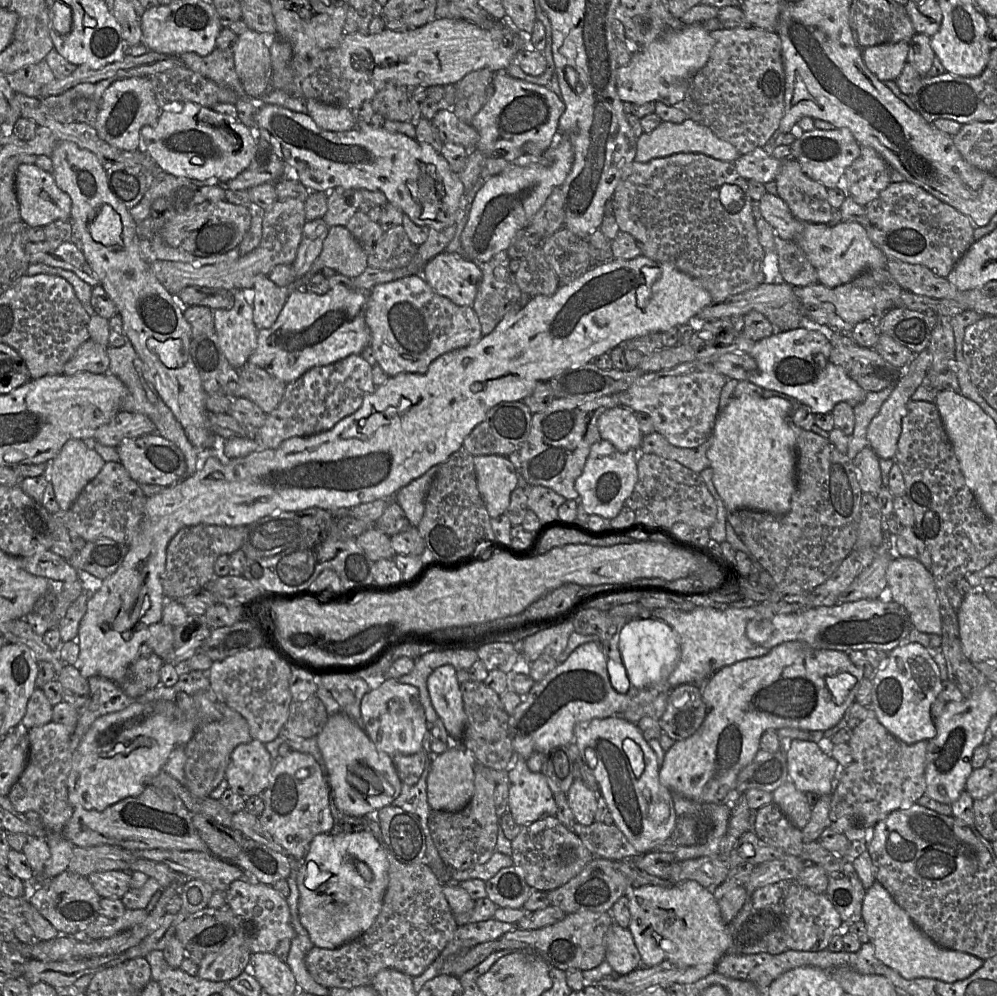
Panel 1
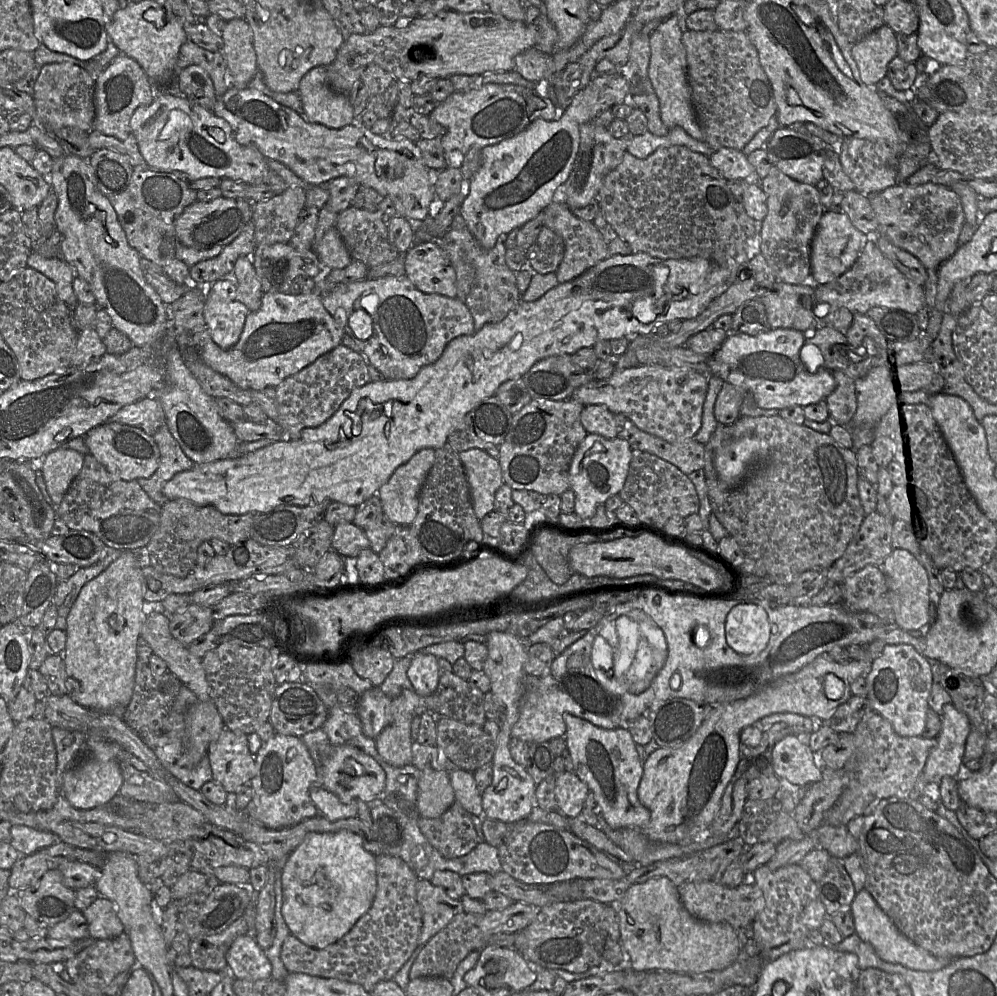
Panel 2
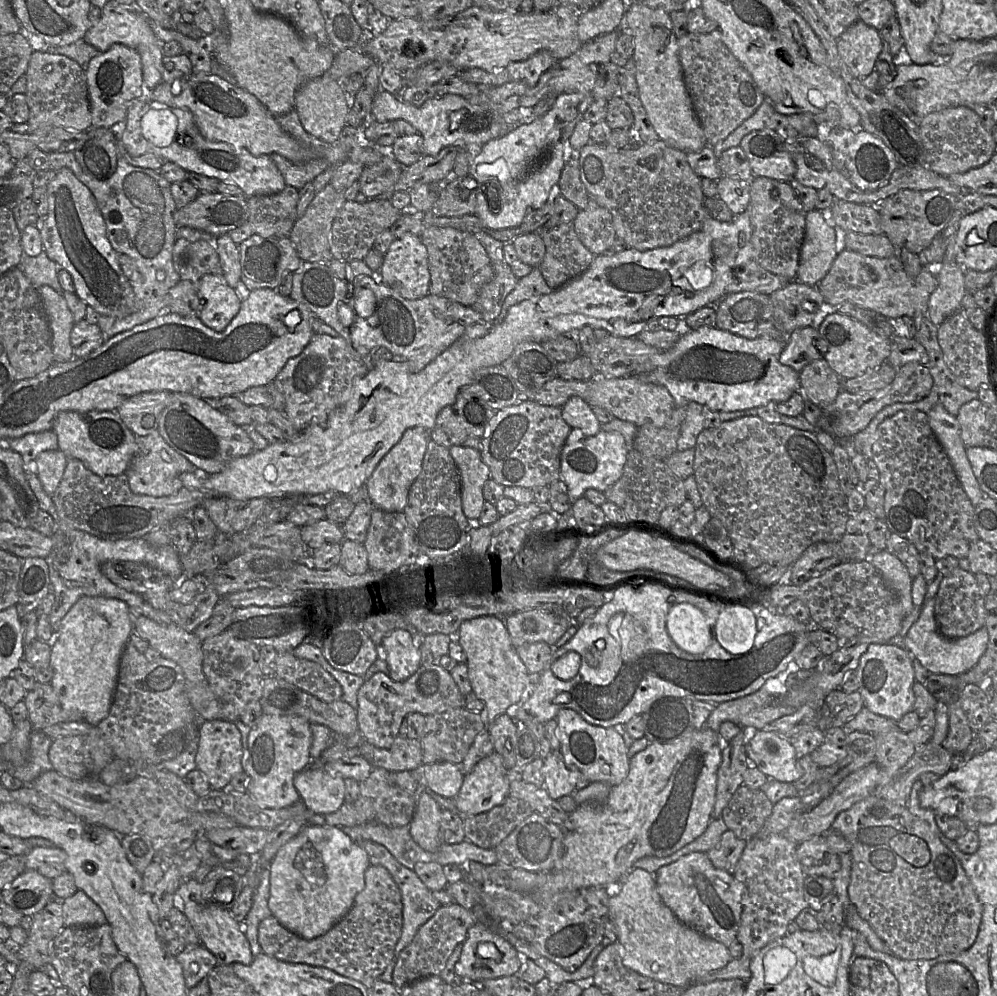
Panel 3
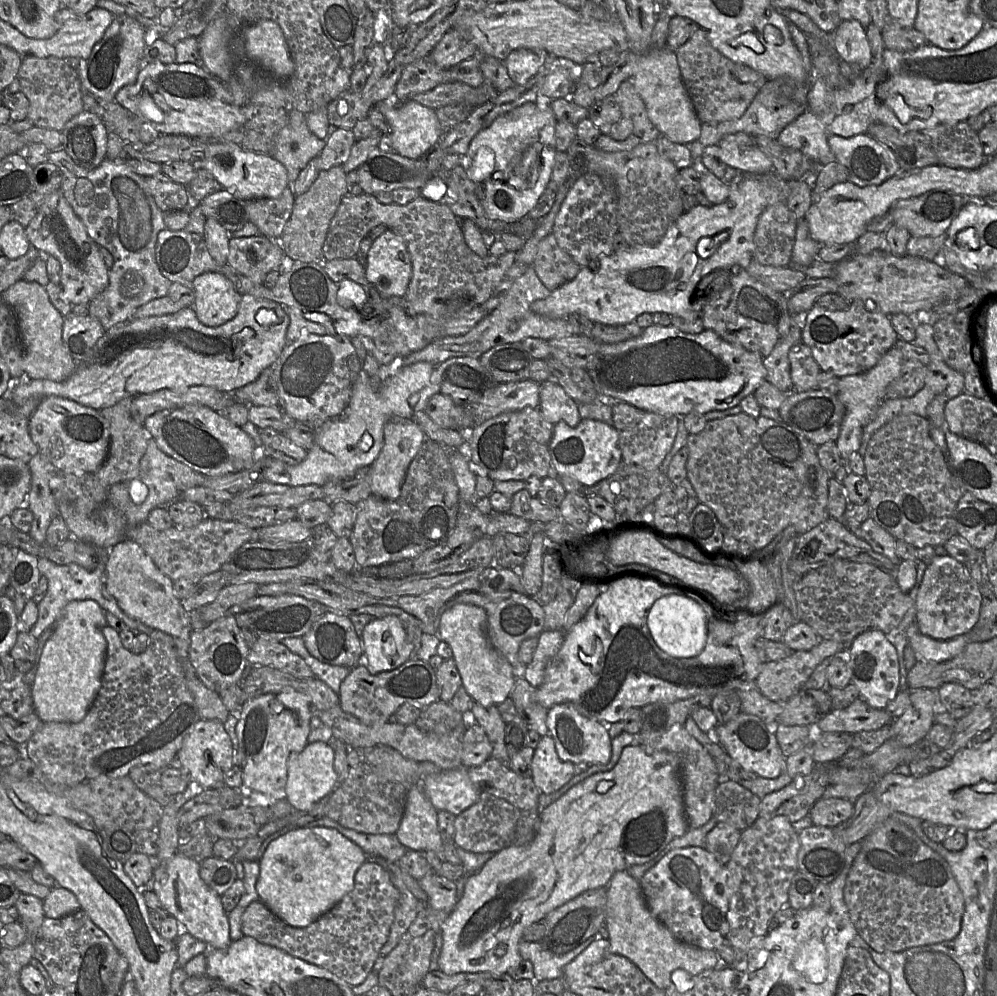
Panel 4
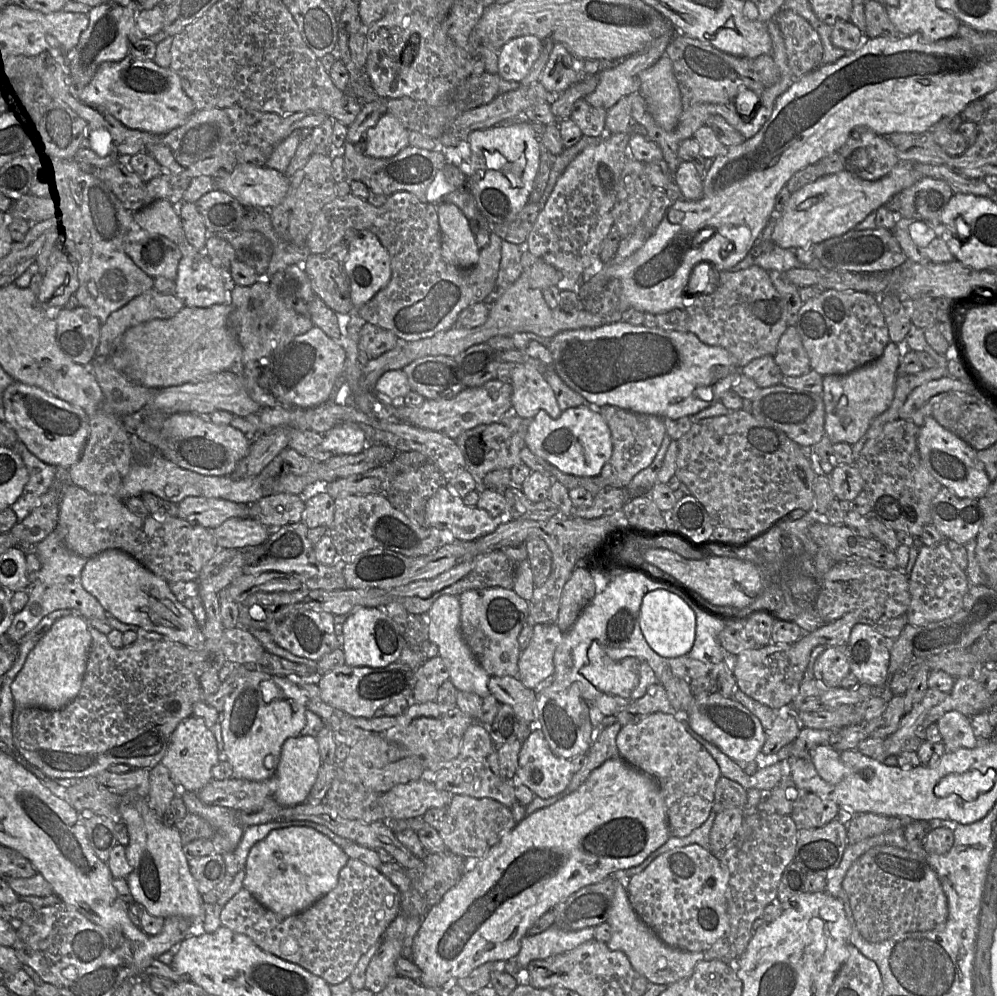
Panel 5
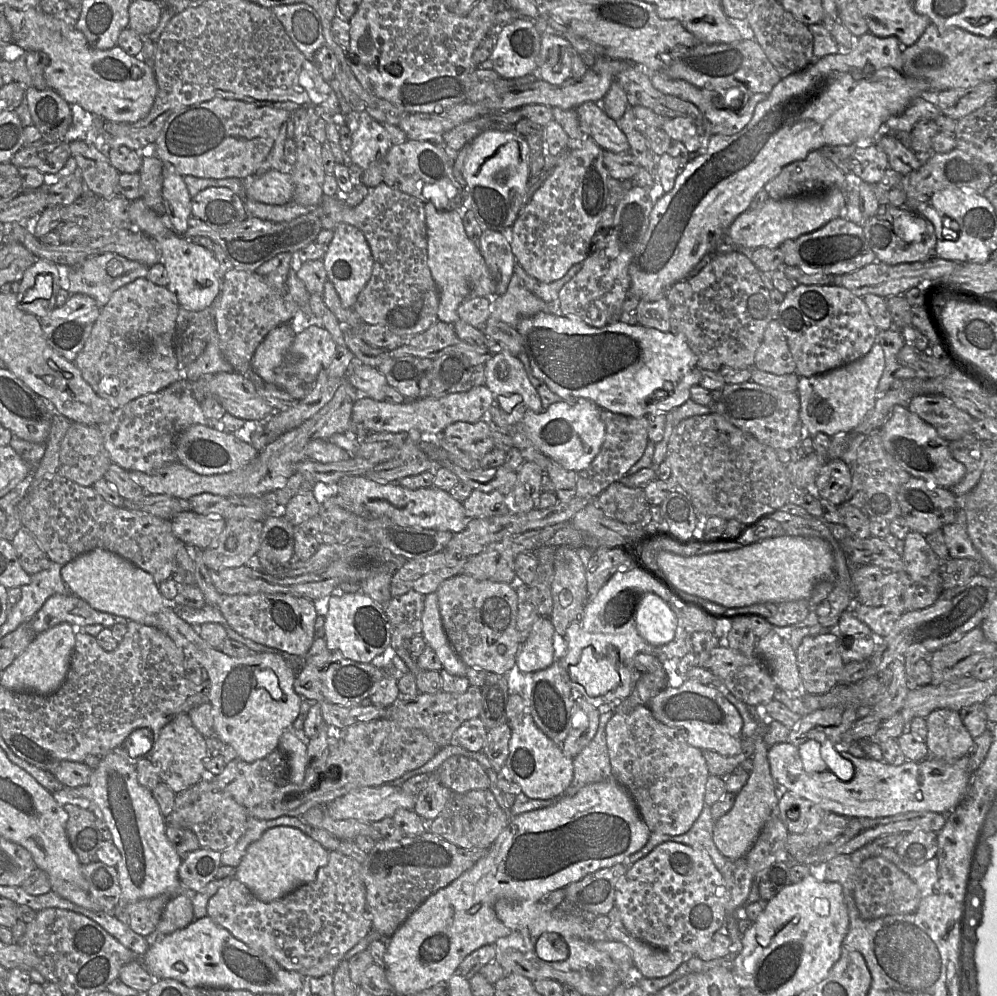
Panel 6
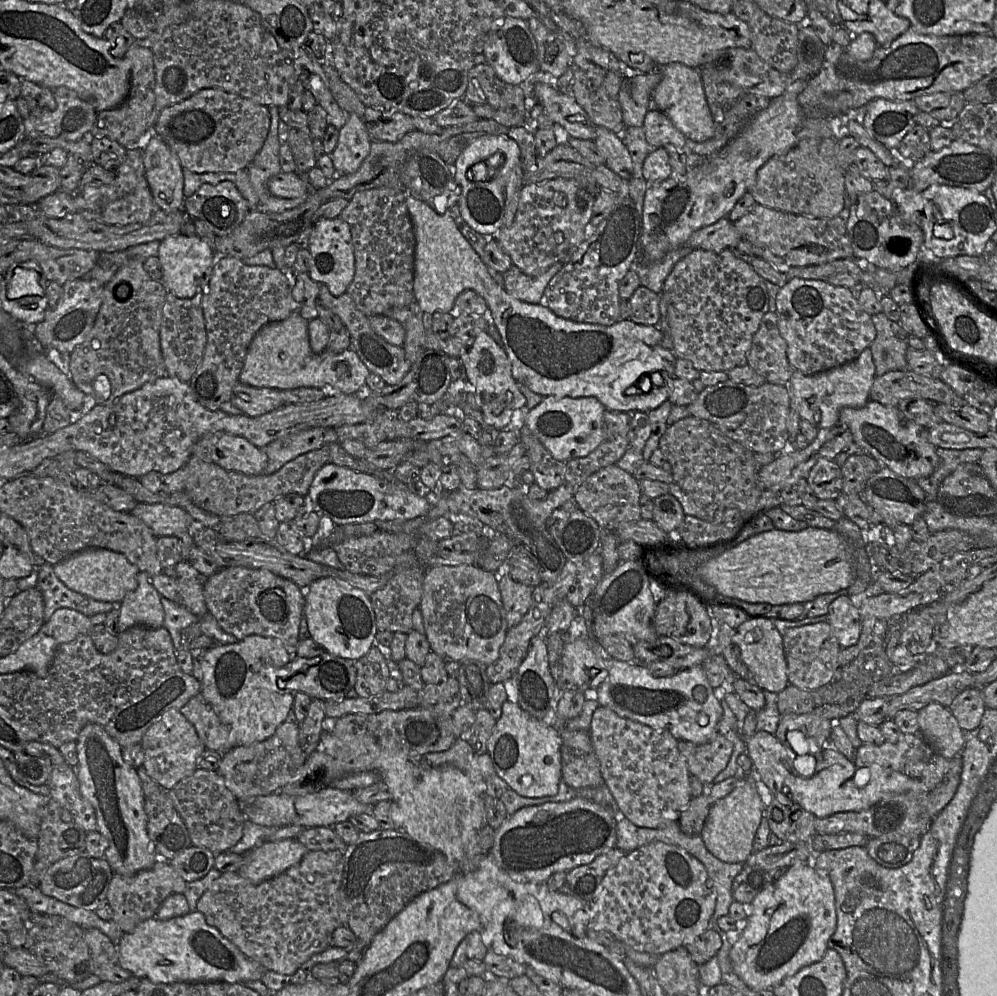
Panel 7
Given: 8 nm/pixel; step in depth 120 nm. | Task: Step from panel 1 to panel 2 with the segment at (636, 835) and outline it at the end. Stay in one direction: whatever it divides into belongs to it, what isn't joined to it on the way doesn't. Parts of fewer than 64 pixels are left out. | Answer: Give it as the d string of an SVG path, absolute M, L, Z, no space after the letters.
M564 714L564 721L566 724L564 739L571 754L575 773L595 796L604 820L614 829L642 830L650 820L650 811L638 798L643 762L629 730L601 728L571 714Z

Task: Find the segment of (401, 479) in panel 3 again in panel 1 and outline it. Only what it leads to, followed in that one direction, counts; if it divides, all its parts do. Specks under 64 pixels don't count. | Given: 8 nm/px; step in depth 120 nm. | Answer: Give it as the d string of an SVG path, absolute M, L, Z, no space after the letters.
M439 465L431 467L422 476L401 488L393 497L413 526L418 526L423 517L427 492L438 469Z

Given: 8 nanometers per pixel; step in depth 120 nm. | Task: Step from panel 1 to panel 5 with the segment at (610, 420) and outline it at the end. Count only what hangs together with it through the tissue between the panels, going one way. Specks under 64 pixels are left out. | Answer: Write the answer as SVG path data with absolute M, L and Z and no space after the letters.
M517 364L510 374L509 382L513 387L513 414L530 420L540 410L545 410L552 418L562 414L553 389L535 367Z

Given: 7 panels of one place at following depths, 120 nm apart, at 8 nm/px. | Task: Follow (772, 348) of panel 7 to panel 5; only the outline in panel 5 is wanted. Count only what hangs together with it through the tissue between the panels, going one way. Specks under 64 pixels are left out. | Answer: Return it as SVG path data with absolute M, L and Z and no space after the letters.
M788 326L777 344L773 355L783 376L798 377L812 368L796 326Z

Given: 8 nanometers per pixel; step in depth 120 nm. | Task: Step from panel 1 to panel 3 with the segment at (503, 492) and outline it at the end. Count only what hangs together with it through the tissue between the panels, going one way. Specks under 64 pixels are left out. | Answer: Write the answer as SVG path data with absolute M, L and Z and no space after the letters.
M452 446L449 453L460 474L463 513L468 519L479 519L485 503L483 485L491 479L490 469L480 451L473 448Z

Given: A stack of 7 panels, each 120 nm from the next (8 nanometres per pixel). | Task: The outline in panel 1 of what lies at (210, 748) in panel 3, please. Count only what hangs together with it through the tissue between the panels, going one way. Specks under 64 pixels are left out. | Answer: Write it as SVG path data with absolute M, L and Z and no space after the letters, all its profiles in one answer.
M252 739L231 753L225 781L231 790L245 798L261 796L269 784L274 761L265 744Z

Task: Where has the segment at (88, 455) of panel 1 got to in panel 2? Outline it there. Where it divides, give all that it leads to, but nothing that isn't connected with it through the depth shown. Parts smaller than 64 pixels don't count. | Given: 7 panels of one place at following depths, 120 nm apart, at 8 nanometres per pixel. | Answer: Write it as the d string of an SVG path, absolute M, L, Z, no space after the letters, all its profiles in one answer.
M59 448L43 457L41 473L55 505L63 500L73 480L80 473L84 455L67 448Z

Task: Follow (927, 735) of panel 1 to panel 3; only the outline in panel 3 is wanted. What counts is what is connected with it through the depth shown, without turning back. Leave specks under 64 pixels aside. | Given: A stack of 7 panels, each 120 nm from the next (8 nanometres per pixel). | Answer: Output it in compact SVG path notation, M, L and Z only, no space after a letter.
M873 643L861 656L859 666L855 671L859 692L865 706L871 712L897 721L913 710L915 703L913 686L916 682L913 656L905 647L888 643Z

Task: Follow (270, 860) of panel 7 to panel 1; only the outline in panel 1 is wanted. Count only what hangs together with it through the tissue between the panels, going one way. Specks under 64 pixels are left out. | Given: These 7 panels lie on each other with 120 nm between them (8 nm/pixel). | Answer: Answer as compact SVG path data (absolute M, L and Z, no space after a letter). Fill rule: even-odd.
M370 831L331 832L316 835L304 858L295 862L299 918L315 947L336 949L358 938L373 925L389 882L386 849ZM358 862L370 869L371 880L360 874Z

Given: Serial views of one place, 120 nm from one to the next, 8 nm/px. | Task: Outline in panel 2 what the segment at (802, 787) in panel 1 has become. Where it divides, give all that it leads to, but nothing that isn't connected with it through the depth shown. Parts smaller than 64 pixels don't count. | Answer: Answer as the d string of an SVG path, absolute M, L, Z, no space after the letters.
M788 735L774 746L772 765L778 778L799 787L818 782L822 777L823 766L817 754L796 735Z

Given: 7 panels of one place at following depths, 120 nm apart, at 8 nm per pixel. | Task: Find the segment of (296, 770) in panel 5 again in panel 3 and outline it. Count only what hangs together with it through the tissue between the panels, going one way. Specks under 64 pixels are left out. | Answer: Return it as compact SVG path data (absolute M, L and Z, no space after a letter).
M318 764L296 774L294 786L304 805L317 815L334 813L345 803L344 779Z

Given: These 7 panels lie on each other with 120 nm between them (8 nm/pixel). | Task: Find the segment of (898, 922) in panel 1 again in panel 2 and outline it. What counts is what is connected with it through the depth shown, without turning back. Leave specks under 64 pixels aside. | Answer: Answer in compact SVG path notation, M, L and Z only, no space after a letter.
M864 889L857 892L851 904L850 913L855 925L855 934L869 943L884 961L900 964L912 970L931 972L943 969L952 959L955 959L936 957L915 945L897 929L872 895Z

